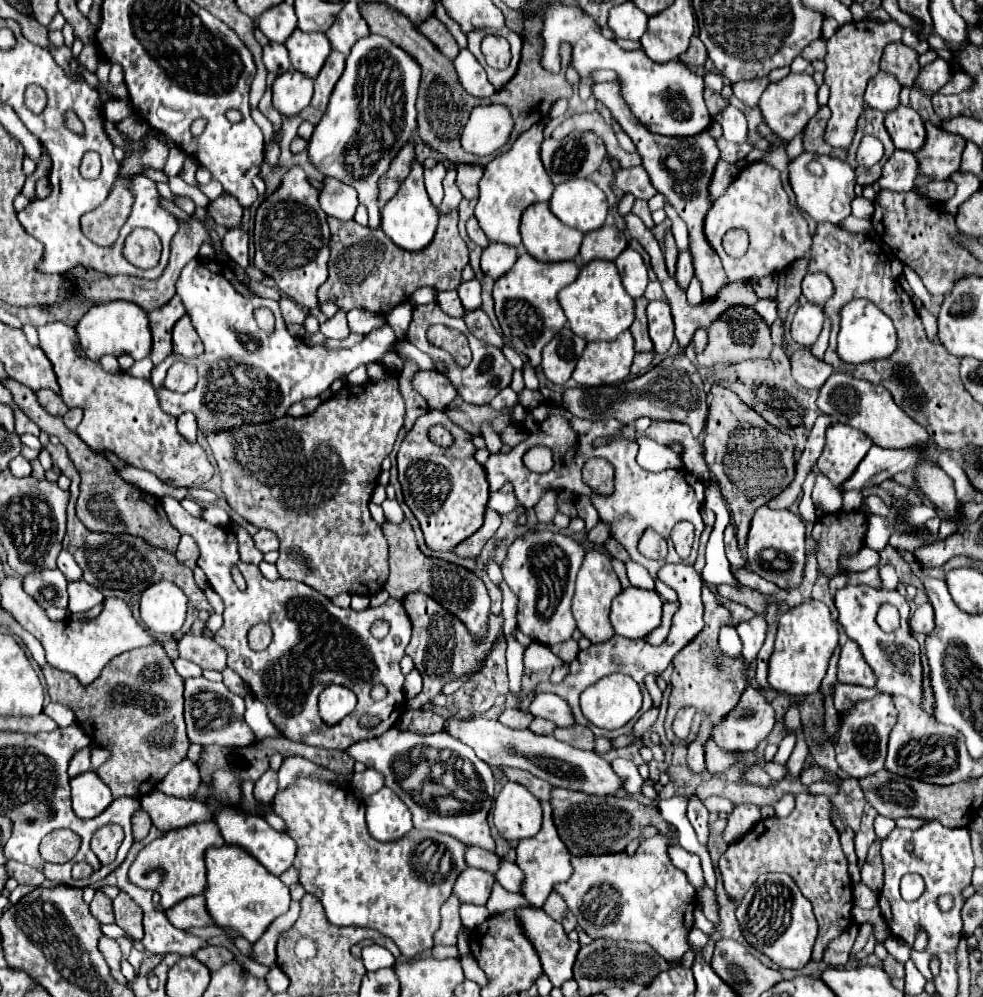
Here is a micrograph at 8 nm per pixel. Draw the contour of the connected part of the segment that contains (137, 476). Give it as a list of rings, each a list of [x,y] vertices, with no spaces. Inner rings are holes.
[[[132,466],[122,468],[122,470],[118,470],[118,472],[120,472],[120,476],[122,476],[126,482],[138,486],[140,490],[144,490],[144,492],[148,492],[148,494],[152,494],[152,496],[158,496],[158,498],[162,498],[162,496],[174,496],[176,500],[182,500],[182,498],[188,496],[188,490],[186,490],[186,488],[174,488],[174,486],[162,484],[162,480],[158,480],[158,478],[156,478],[154,474],[150,474],[150,472],[144,472],[144,470],[138,470],[138,468],[132,468]]]

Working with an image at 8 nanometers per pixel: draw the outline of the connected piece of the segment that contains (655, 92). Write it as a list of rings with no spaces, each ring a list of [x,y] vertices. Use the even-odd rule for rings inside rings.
[[[560,4],[548,6],[544,14],[544,54],[542,64],[546,70],[559,72],[561,57],[559,56],[560,42],[568,42],[574,46],[572,66],[580,74],[580,96],[582,100],[590,98],[590,80],[588,74],[592,70],[614,70],[618,74],[618,84],[622,88],[622,98],[630,106],[632,114],[654,134],[664,136],[694,136],[702,132],[710,124],[710,114],[706,110],[702,92],[704,80],[694,74],[680,60],[670,60],[664,64],[652,62],[642,50],[622,50],[614,40],[608,40],[600,34],[598,24],[592,16],[578,8],[566,8]]]

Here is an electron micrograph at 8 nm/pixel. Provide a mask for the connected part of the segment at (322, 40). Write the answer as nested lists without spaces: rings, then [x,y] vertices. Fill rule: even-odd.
[[[294,30],[292,36],[286,40],[286,48],[290,52],[292,68],[302,72],[308,78],[316,78],[324,60],[330,54],[330,42],[322,32],[302,32]]]

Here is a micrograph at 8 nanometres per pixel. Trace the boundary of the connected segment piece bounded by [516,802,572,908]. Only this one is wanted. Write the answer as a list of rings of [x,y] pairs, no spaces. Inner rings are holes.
[[[542,802],[542,810],[544,810],[544,822],[542,828],[536,836],[522,840],[516,846],[516,864],[520,866],[520,870],[524,872],[524,882],[522,882],[522,896],[532,904],[532,906],[544,906],[546,898],[550,896],[554,884],[558,882],[566,882],[572,876],[572,864],[570,864],[570,852],[566,850],[566,846],[562,844],[562,840],[558,838],[558,832],[554,828],[552,822],[552,808],[548,802]]]

